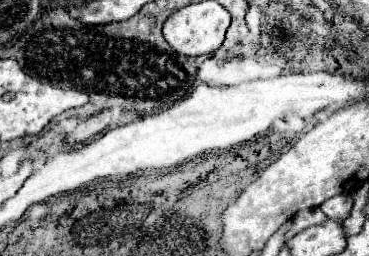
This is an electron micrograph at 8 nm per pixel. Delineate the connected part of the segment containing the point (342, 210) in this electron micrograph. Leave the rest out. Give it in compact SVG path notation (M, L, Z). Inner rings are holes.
M348 193L336 195L336 197L332 197L320 205L320 209L330 219L346 219L350 215L350 207L352 207L352 197Z

